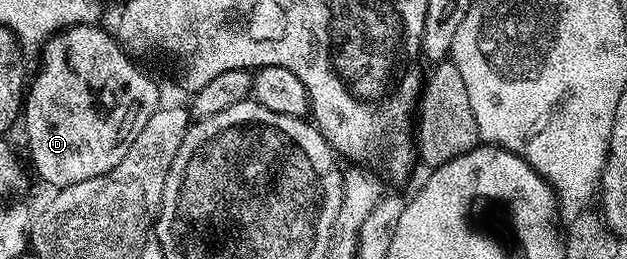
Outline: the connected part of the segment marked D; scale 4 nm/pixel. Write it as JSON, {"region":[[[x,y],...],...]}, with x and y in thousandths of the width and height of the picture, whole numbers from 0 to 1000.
{"region":[[[159,93],[105,100],[70,166],[62,208],[64,259],[53,301],[49,290],[35,398],[38,533],[45,544],[45,595],[59,680],[81,726],[100,726],[175,664],[175,649],[207,587],[207,556],[214,556],[220,510],[233,494],[233,463],[239,463],[249,413],[257,405],[254,340],[215,255],[219,243]]]}

